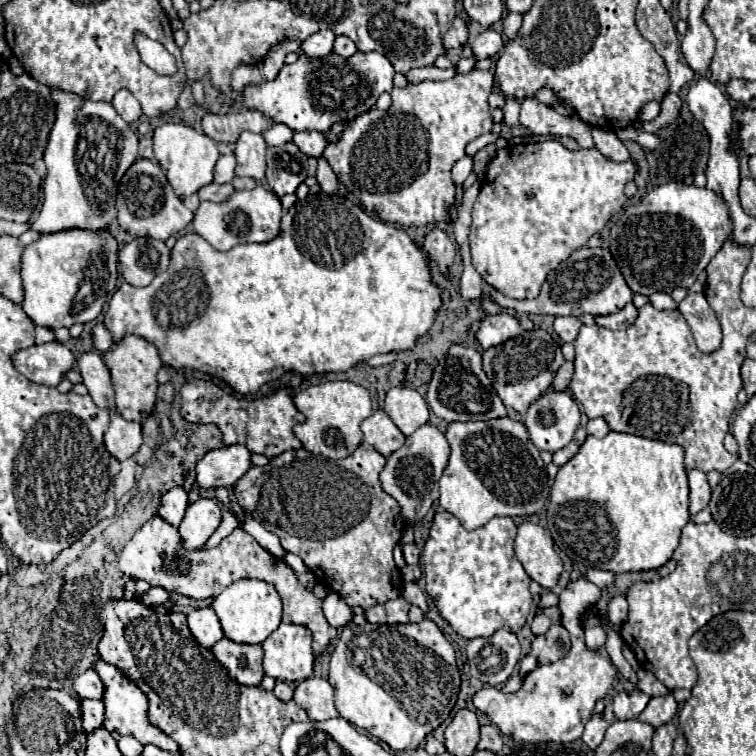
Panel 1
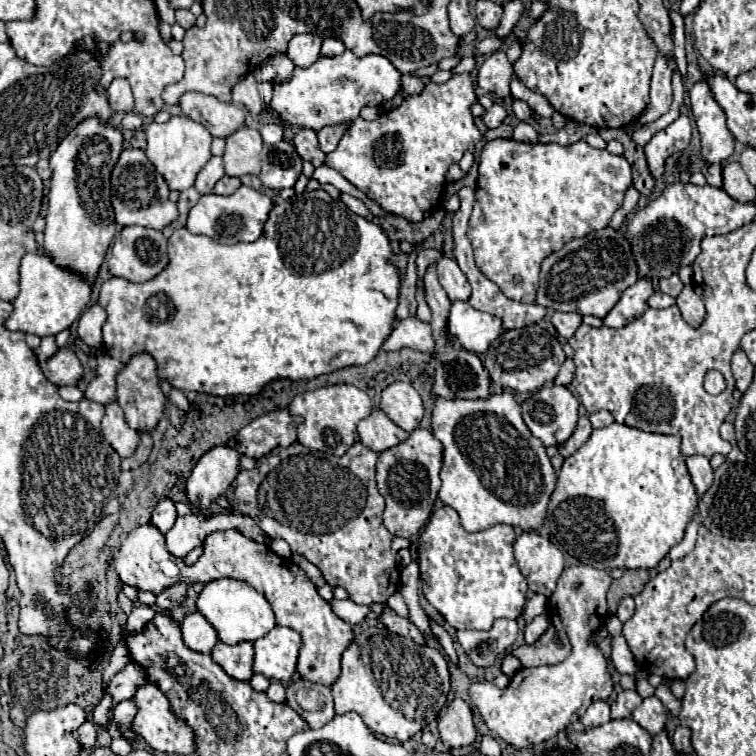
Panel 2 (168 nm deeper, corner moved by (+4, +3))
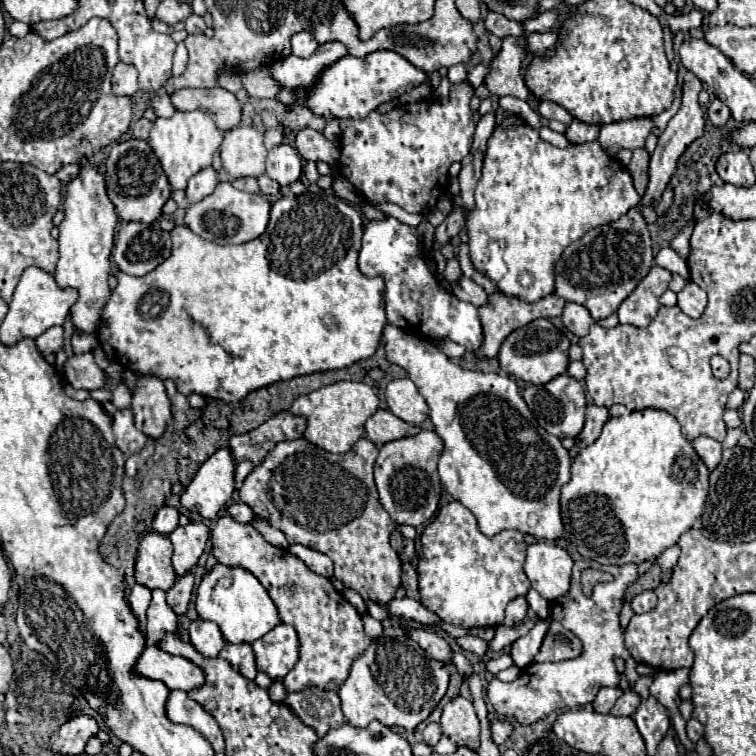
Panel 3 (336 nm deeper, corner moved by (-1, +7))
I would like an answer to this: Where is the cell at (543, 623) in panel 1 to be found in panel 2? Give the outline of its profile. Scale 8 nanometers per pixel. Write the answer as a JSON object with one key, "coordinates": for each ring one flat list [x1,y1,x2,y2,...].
{"coordinates":[[540,614,536,616,524,630,524,642,526,644,532,644,536,642,536,638,540,638,540,634,544,634,544,630,550,626,550,620,548,620,548,614]]}

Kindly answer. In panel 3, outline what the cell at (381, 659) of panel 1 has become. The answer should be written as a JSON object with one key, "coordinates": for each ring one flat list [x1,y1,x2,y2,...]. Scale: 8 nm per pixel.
{"coordinates":[[379,636,371,640,371,646,359,658,355,658,349,678,339,688,339,698,345,720,357,728,365,728,371,720,379,720,385,726,415,730,445,696,447,686,449,672,445,664,421,650,417,642,407,636]]}

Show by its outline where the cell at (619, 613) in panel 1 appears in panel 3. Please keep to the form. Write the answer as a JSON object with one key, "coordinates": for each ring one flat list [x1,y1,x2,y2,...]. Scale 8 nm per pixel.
{"coordinates":[[641,592,631,600,631,608,635,614,649,612,649,610,653,610,655,604,657,604,657,596,653,592]]}

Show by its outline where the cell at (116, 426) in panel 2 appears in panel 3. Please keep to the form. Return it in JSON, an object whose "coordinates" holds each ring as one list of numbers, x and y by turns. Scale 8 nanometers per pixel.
{"coordinates":[[131,408,117,410,113,414,113,434,115,434,117,448,125,456,137,454,145,446,145,442,147,442,147,436,141,430,137,430,135,424,133,424,133,412,131,412]]}

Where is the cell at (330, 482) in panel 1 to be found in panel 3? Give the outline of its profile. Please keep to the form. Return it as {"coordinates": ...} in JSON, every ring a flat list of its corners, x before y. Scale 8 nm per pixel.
{"coordinates":[[305,438,293,440,293,442,279,442,279,444,267,454,267,458,263,460,263,464,259,464,257,468,253,468,253,472,245,478,245,482,243,482,241,490,239,490,239,498,241,498,249,508,257,510,255,514,261,514,271,526,279,528,279,530,285,534,285,538,287,538,289,544,303,544,303,546,307,546,307,548,313,548,313,550,317,550,317,552,327,554,327,556,333,560,333,564,335,564,335,578,339,578,339,580,345,584,345,588,351,588,351,590,359,592,365,600,373,600,373,602,385,606,389,600,393,600,395,590,397,590,399,584,401,584,401,560,399,560,397,552,391,548,391,544,389,544,391,534,397,530,397,522,391,520,391,516,385,512,385,508,383,508,381,502,379,502,377,486,375,486,375,480,373,480,373,466,375,466,375,460,377,460,377,446,375,446,373,442,369,442,369,440,365,440,365,438,361,438,347,454,331,454,331,452,325,452,323,448,319,448,319,446,311,444,311,442,307,442]]}

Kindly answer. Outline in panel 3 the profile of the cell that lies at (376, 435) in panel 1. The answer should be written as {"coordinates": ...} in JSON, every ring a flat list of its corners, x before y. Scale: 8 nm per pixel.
{"coordinates":[[379,408,379,410,365,422,365,432,367,432,367,438,369,438,375,446,383,446,383,444,387,444,387,442,391,442,391,440,415,436,415,434,417,434,417,426,407,424,407,422,399,420,393,412]]}

